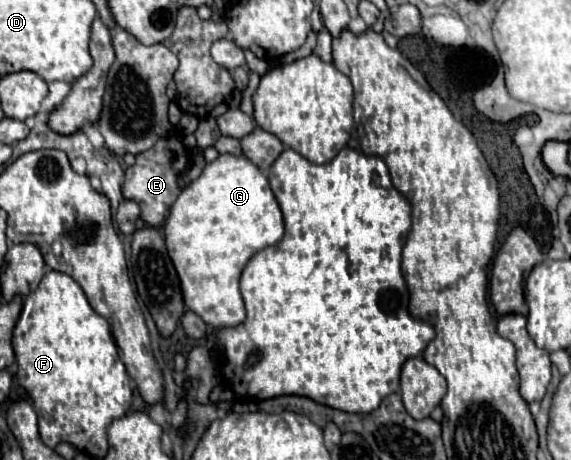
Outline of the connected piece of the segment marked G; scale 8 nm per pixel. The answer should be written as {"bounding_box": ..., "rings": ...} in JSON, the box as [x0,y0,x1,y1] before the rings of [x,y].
{"bounding_box":[165,154,285,330],"rings":[[[221,154],[215,162],[207,164],[201,176],[181,190],[165,222],[167,252],[171,254],[171,260],[181,280],[185,306],[197,316],[201,316],[203,322],[215,330],[245,322],[245,306],[239,292],[241,270],[253,254],[277,244],[283,234],[285,228],[281,208],[269,188],[267,176],[257,166],[251,166],[245,156],[233,154]]]}

